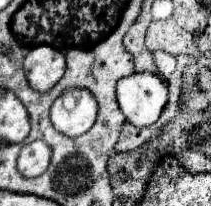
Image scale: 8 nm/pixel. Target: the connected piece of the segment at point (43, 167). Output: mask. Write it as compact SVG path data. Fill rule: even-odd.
M44 140L26 144L20 152L20 158L18 158L18 170L30 178L44 174L50 166L50 158L52 158L50 150L52 148Z

